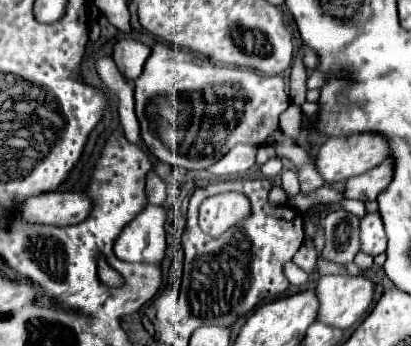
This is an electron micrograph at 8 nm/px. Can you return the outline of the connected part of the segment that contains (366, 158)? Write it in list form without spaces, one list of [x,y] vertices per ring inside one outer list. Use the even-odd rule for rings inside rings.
[[[355,133],[355,135],[347,135],[347,137],[327,139],[325,145],[319,149],[315,165],[327,183],[339,183],[339,181],[347,181],[355,175],[361,175],[361,173],[377,167],[381,161],[387,159],[387,155],[389,155],[389,141],[383,135]]]

